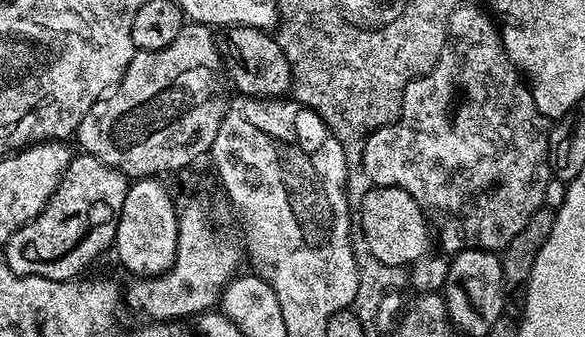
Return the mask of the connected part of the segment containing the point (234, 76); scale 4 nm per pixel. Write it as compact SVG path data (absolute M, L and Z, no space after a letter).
M226 25L216 34L216 38L221 64L232 88L234 85L240 96L281 99L290 92L293 72L272 32L242 25Z

